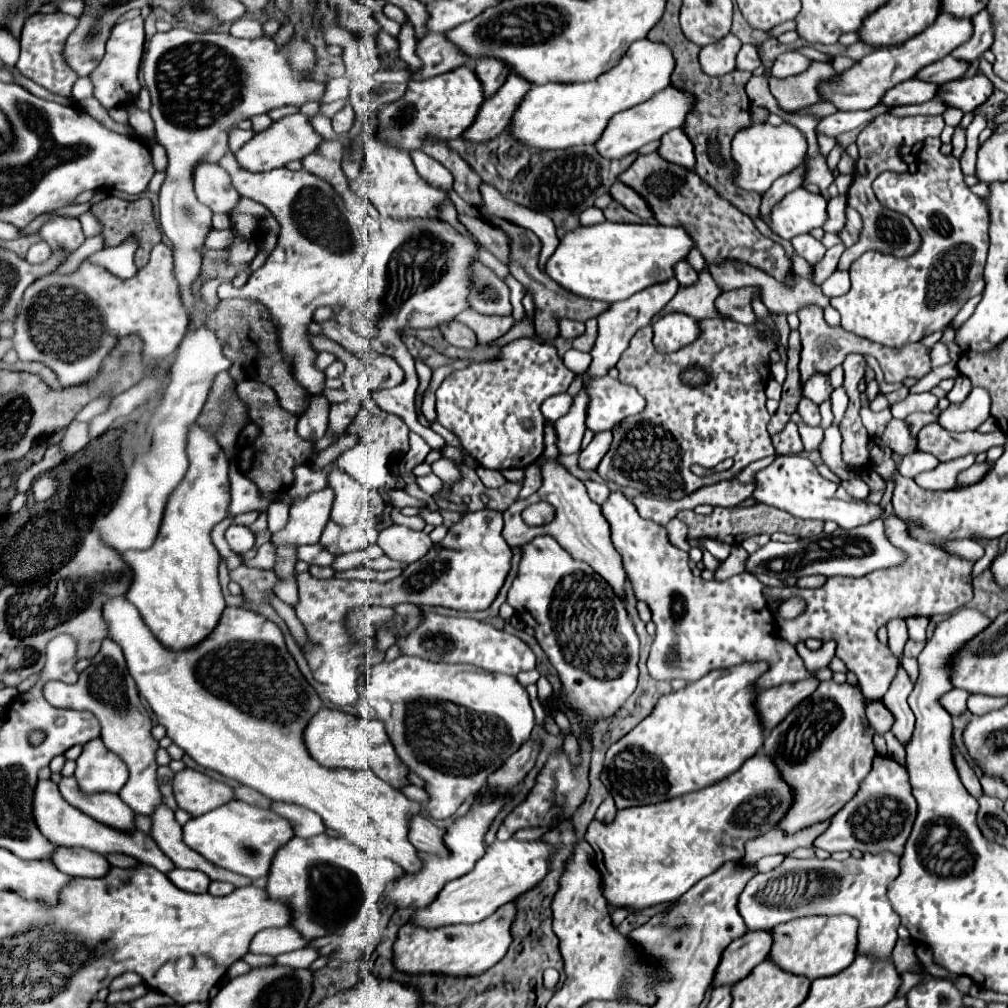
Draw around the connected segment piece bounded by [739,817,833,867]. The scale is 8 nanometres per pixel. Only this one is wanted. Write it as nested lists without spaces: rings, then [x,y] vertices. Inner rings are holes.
[[[825,819],[821,823],[815,823],[811,827],[805,827],[797,833],[785,833],[783,829],[775,827],[773,831],[761,835],[759,839],[751,839],[751,843],[745,845],[745,855],[739,859],[741,867],[753,867],[761,857],[775,855],[775,853],[789,853],[797,847],[813,847],[813,841],[827,831],[831,825],[831,819]]]

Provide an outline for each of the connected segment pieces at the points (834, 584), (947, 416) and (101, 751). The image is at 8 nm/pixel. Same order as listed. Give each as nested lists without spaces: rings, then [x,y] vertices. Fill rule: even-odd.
[[[891,501],[887,504],[883,515],[885,533],[891,543],[905,549],[909,553],[909,567],[893,567],[873,571],[863,577],[829,577],[827,583],[819,589],[797,589],[785,587],[775,589],[767,587],[767,599],[779,597],[789,599],[791,595],[799,595],[807,601],[807,609],[801,617],[789,621],[777,621],[777,635],[787,643],[795,645],[809,637],[819,641],[837,641],[837,657],[847,665],[849,671],[857,675],[859,687],[863,695],[873,701],[881,699],[893,681],[893,671],[897,671],[897,657],[889,651],[887,645],[881,645],[877,639],[877,629],[887,625],[889,619],[895,617],[933,617],[933,615],[949,615],[955,609],[969,603],[973,597],[971,585],[971,567],[973,563],[961,563],[961,559],[949,559],[949,555],[941,555],[941,551],[933,551],[929,543],[921,543],[911,535],[905,535],[905,523],[888,519],[893,516]]]
[[[973,389],[963,403],[951,403],[939,415],[939,425],[947,431],[975,431],[991,415],[989,405],[989,393],[985,389]]]
[[[93,739],[83,745],[83,753],[77,759],[75,779],[85,795],[105,791],[119,793],[129,779],[129,771],[117,755],[107,751],[101,739]]]

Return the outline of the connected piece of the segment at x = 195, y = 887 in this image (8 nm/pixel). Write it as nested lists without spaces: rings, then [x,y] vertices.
[[[173,869],[167,873],[167,877],[171,879],[171,883],[175,883],[179,889],[189,891],[189,893],[205,893],[209,887],[209,877],[205,873],[199,871],[191,871],[191,869]]]

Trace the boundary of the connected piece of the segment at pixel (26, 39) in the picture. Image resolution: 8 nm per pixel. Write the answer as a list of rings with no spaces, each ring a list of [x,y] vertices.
[[[35,13],[25,19],[25,25],[21,29],[21,57],[17,61],[17,69],[23,77],[35,81],[37,85],[49,89],[51,93],[57,93],[61,97],[71,97],[71,87],[77,81],[77,73],[67,65],[63,57],[63,47],[67,37],[75,31],[79,25],[77,17],[65,15],[65,13]]]

